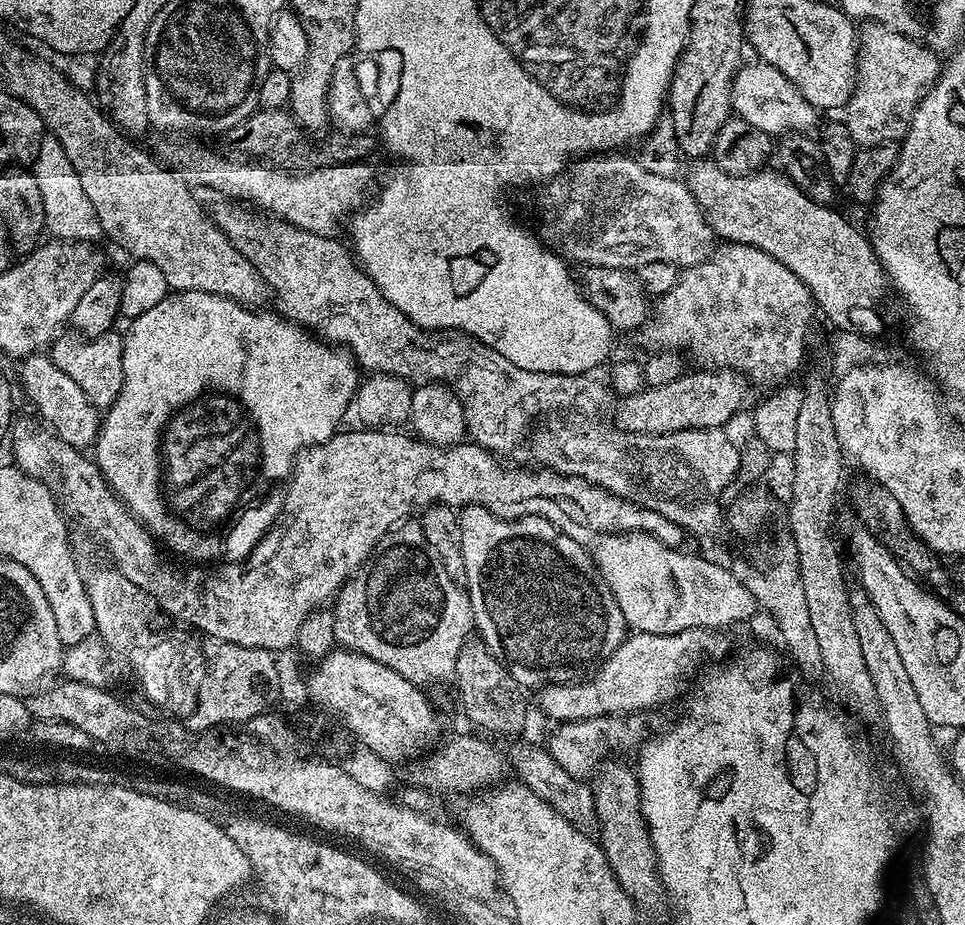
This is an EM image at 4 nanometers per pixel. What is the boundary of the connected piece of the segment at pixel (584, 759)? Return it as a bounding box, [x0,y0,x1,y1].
[546,714,649,778]

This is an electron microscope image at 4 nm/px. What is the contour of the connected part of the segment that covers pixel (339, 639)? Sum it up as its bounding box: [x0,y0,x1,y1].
[334,522,474,686]

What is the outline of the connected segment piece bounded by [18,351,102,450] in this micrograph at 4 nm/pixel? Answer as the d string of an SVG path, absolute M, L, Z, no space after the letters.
M38 351L32 356L25 356L19 361L18 368L20 368L20 384L24 387L29 402L36 407L35 415L51 428L55 436L62 438L62 442L81 450L91 449L100 434L102 416L88 401L86 394L82 394L78 382L74 382L74 378L68 377L63 370L58 370L51 355L43 351Z

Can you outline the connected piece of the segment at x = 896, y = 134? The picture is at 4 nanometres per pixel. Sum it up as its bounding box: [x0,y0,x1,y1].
[842,23,941,149]

